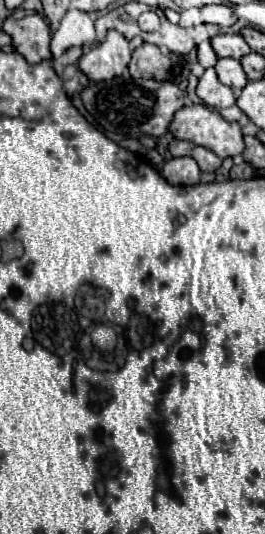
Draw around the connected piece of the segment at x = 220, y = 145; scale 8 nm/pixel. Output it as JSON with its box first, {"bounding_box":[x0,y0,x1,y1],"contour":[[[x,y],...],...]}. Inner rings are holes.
{"bounding_box":[171,105,245,159],"contour":[[[189,105],[175,113],[171,133],[177,139],[187,139],[215,151],[221,159],[237,157],[245,151],[241,125],[225,121],[217,109],[207,105]]]}

